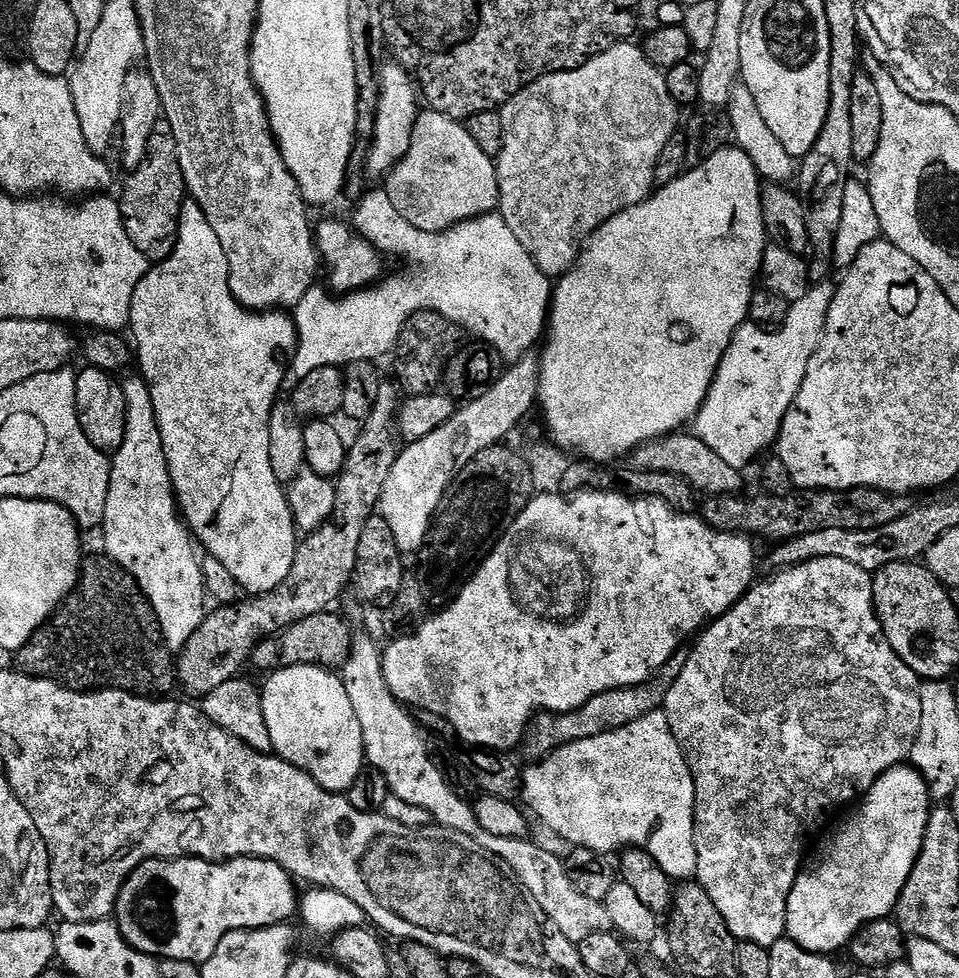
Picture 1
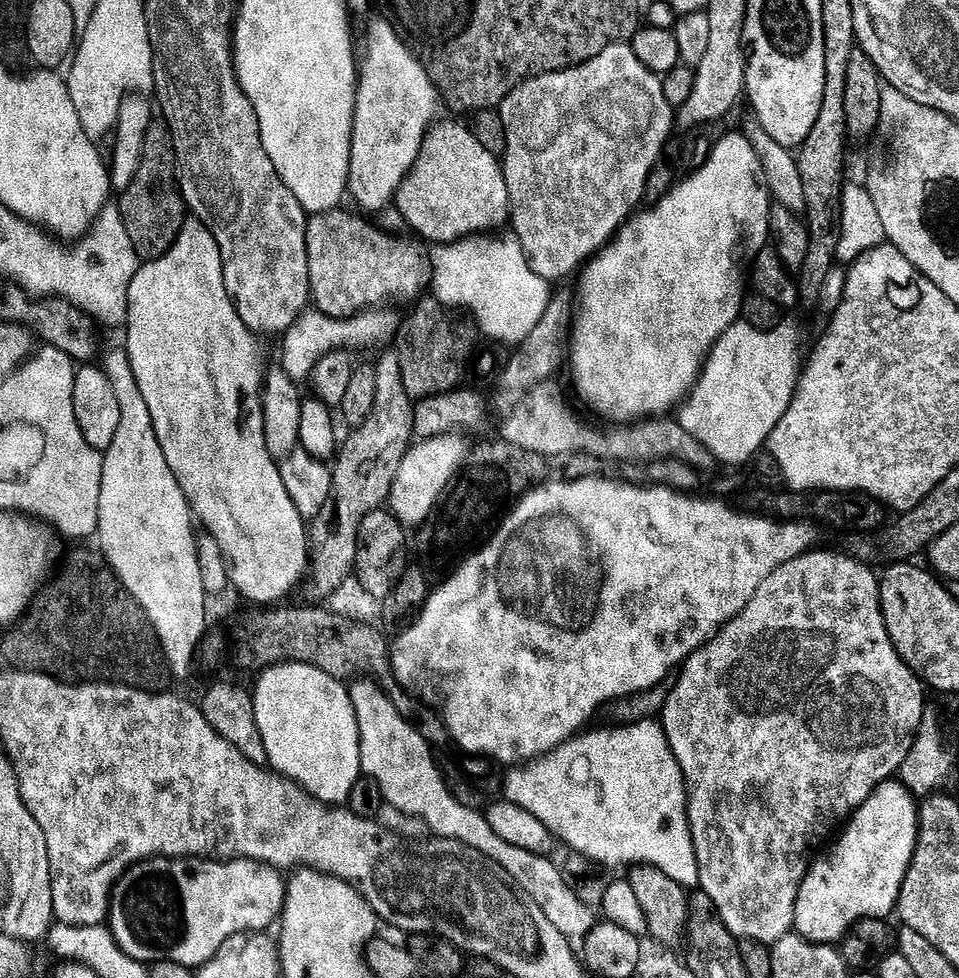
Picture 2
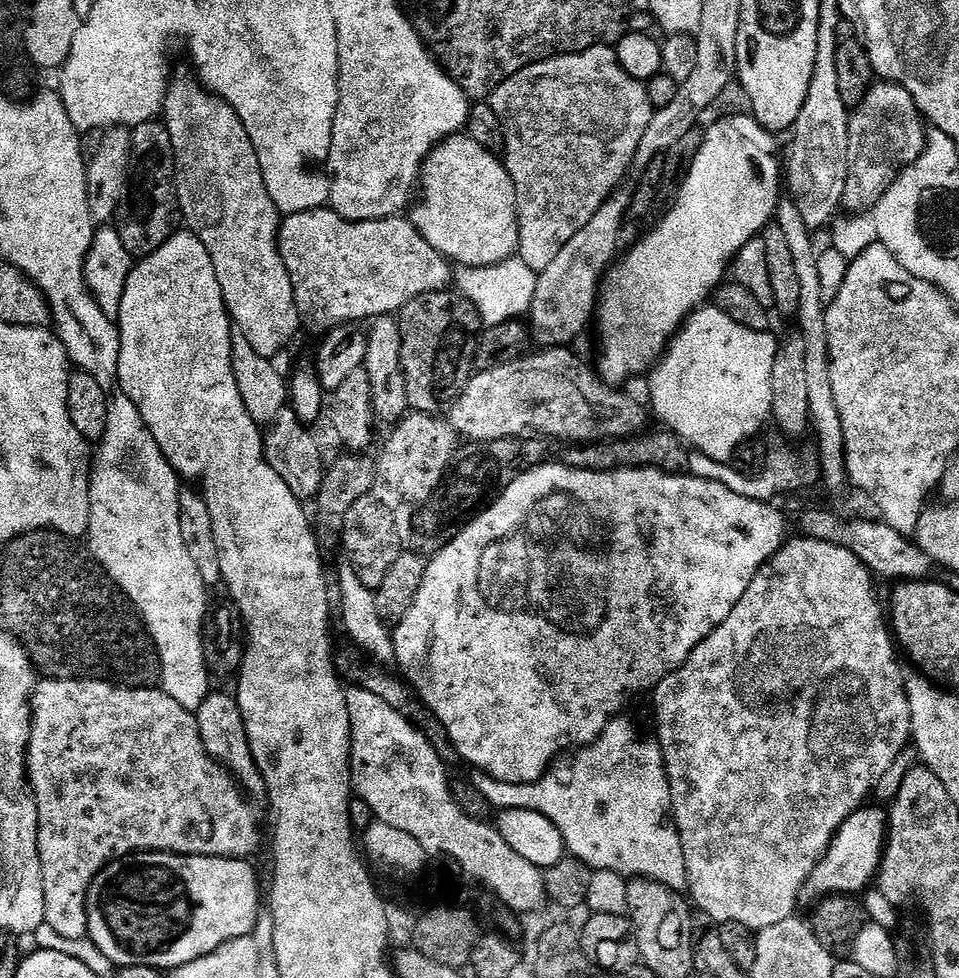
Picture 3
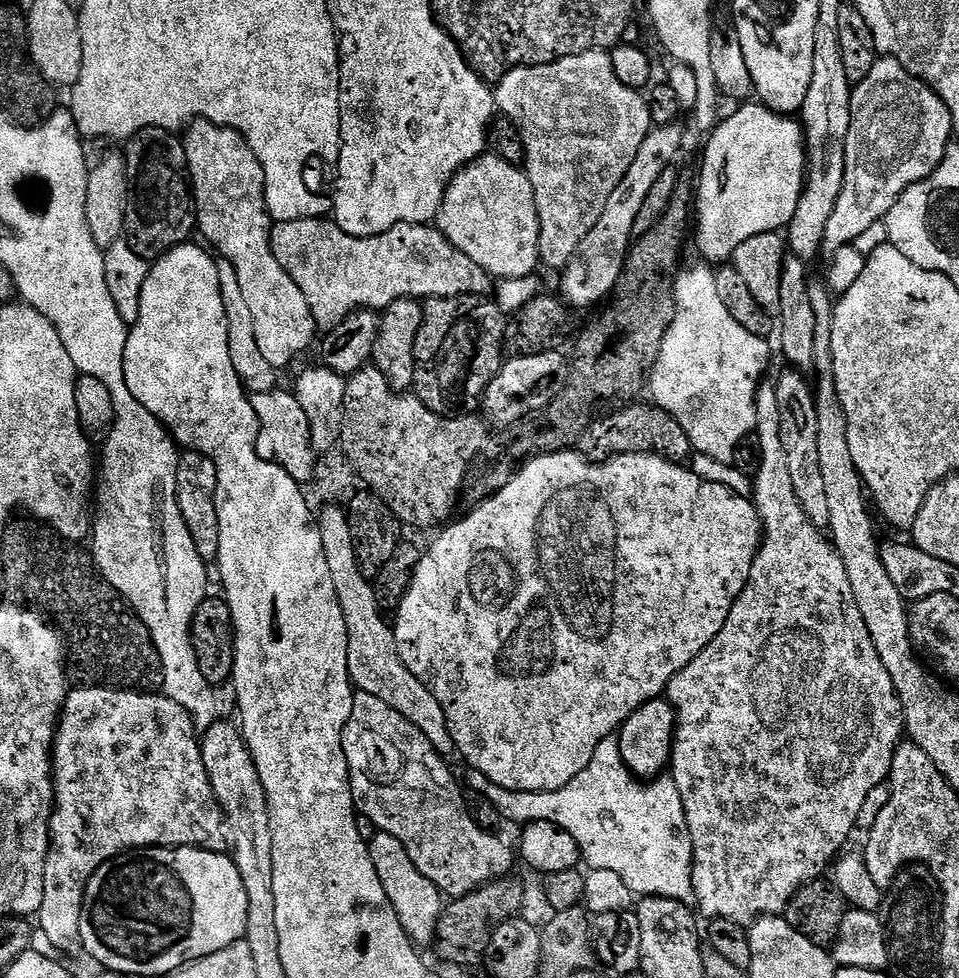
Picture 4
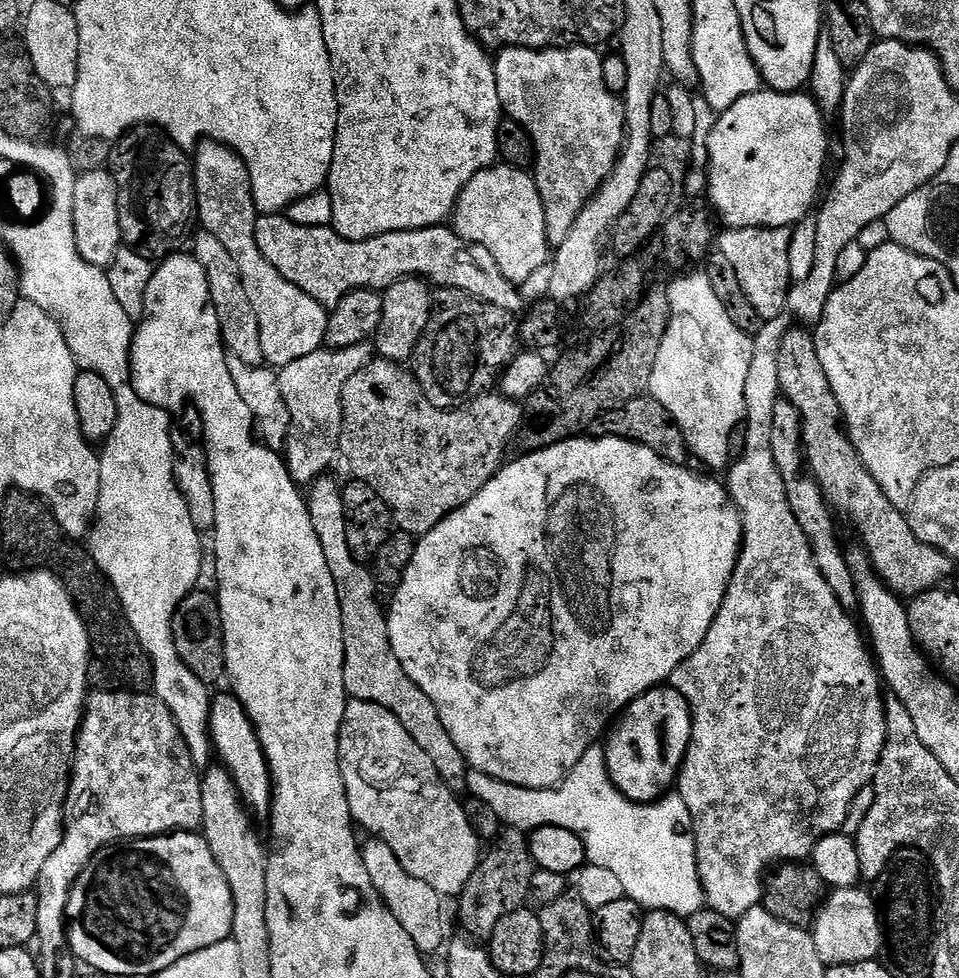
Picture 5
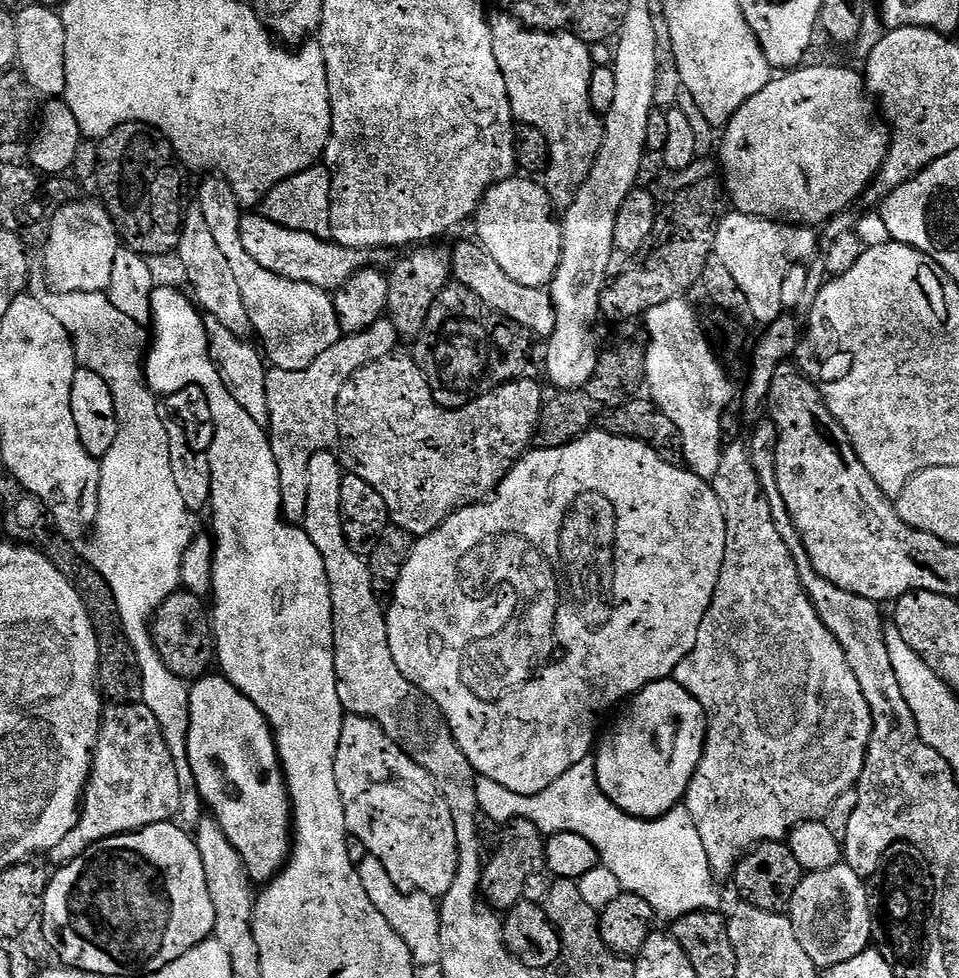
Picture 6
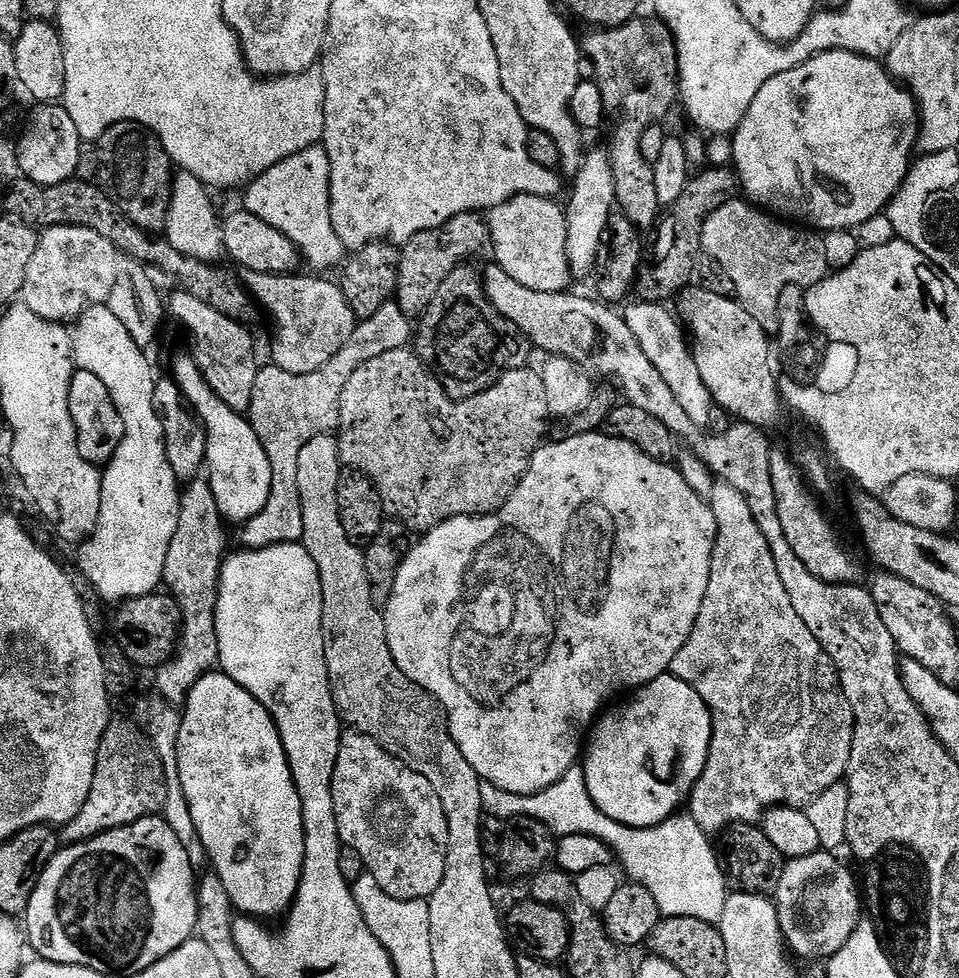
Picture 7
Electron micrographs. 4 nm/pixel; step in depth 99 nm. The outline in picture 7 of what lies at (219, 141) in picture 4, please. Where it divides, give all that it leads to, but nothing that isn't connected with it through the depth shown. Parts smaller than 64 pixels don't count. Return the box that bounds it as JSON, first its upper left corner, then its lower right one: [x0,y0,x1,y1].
[242,272,358,374]

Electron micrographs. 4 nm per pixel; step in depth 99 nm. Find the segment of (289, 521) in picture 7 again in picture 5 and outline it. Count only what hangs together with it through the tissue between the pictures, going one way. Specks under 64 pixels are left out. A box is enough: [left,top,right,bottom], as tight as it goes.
[279,342,374,485]

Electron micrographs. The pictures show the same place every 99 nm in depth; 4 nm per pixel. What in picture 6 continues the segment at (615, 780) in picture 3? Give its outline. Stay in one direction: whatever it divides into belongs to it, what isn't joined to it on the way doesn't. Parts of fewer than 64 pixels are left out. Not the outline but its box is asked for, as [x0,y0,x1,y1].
[476,755,721,922]

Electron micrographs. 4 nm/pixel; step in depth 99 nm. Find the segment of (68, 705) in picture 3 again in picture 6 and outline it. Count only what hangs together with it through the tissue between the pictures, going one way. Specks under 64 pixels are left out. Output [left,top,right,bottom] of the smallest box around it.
[50,702,182,865]

